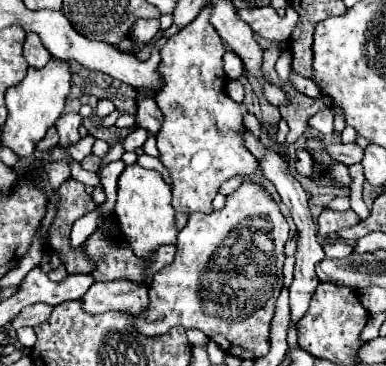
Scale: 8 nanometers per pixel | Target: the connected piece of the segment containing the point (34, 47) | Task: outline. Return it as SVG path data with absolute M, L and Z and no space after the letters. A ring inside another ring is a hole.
M28 33L24 41L24 57L30 67L44 67L50 59L48 49L42 45L40 37L36 33Z

